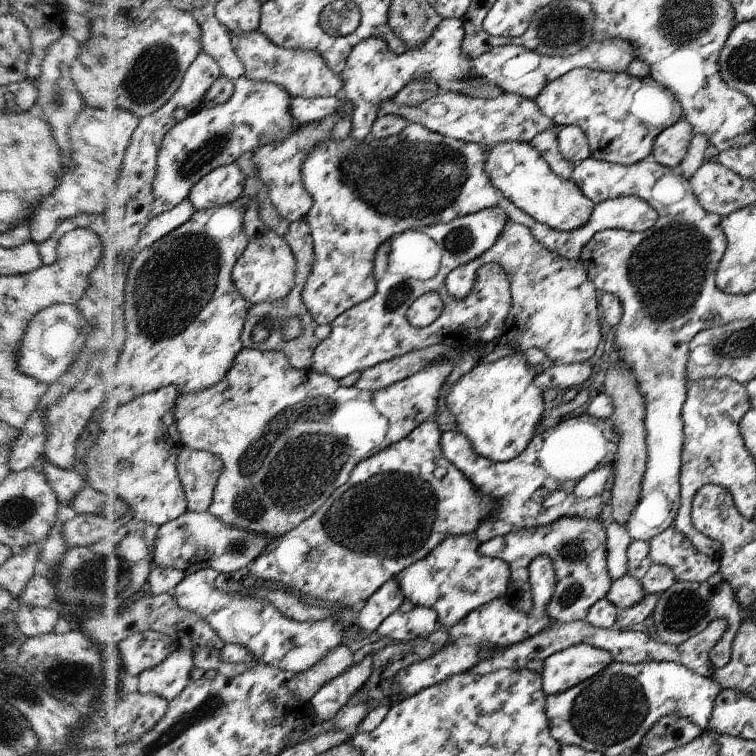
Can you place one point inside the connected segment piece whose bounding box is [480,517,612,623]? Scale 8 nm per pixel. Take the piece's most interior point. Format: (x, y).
(577, 547)

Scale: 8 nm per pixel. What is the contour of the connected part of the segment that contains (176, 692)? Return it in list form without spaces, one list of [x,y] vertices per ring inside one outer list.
[[[195,646],[174,652],[162,665],[146,670],[132,686],[142,693],[176,700],[192,682],[192,670],[196,667],[193,650],[196,652]]]

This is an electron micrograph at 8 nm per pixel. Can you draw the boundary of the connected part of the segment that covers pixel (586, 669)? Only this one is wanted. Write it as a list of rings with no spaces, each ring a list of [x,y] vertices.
[[[586,644],[570,646],[544,660],[541,682],[546,696],[556,695],[601,672],[614,660],[604,650]]]

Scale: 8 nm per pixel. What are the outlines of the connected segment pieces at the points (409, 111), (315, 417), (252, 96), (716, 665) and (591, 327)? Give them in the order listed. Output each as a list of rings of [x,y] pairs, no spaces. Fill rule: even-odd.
[[[443,92],[422,104],[416,106],[400,106],[392,100],[382,102],[378,108],[378,117],[396,114],[402,116],[409,123],[426,126],[436,134],[448,136],[464,142],[474,144],[494,145],[500,142],[531,142],[534,137],[544,130],[559,130],[558,124],[552,122],[548,116],[532,100],[526,100],[518,94],[504,92],[497,98],[473,98],[455,92]]]
[[[246,348],[239,355],[231,374],[221,384],[202,390],[200,393],[182,394],[181,398],[178,399],[175,418],[185,447],[212,452],[220,456],[224,462],[224,473],[219,479],[215,491],[215,500],[210,510],[212,514],[239,529],[264,533],[271,538],[272,542],[277,537],[282,537],[295,530],[306,520],[313,518],[314,514],[317,514],[318,510],[321,510],[322,506],[325,506],[326,502],[329,502],[330,498],[351,480],[354,470],[362,460],[367,460],[380,450],[402,441],[405,437],[409,437],[419,425],[422,425],[422,422],[432,418],[437,413],[437,406],[442,402],[442,394],[448,382],[453,378],[453,374],[454,367],[451,362],[448,359],[438,359],[424,366],[414,375],[407,377],[405,380],[397,381],[386,389],[364,391],[359,390],[356,386],[344,387],[340,381],[332,376],[317,374],[313,370],[308,372],[296,370],[292,366],[290,358],[283,351],[262,351]]]
[[[244,75],[236,80],[236,92],[226,104],[206,108],[168,132],[154,182],[156,200],[152,218],[174,210],[191,195],[198,182],[217,168],[234,164],[246,152],[257,152],[266,144],[282,142],[304,127],[292,116],[292,98],[280,84],[252,80]]]
[[[720,572],[715,573],[706,581],[676,580],[675,584],[659,595],[653,616],[658,635],[655,640],[670,645],[683,644],[687,639],[701,634],[714,620],[725,621],[727,625],[725,634],[708,653],[711,667],[714,670],[724,668],[730,662],[732,642],[743,618],[741,606],[736,599],[736,592],[733,592],[732,586],[722,577]]]
[[[509,221],[504,234],[498,238],[493,248],[477,257],[473,262],[460,266],[446,278],[446,288],[454,299],[463,300],[471,294],[477,279],[478,270],[485,264],[498,264],[512,283],[513,306],[510,306],[509,317],[506,318],[504,333],[501,340],[510,347],[517,349],[516,354],[526,354],[531,349],[539,349],[547,355],[554,366],[566,366],[584,363],[594,356],[592,352],[600,344],[602,328],[598,316],[598,296],[594,282],[590,280],[584,264],[579,260],[566,259],[549,250],[544,243],[534,238],[533,232],[522,223]]]

